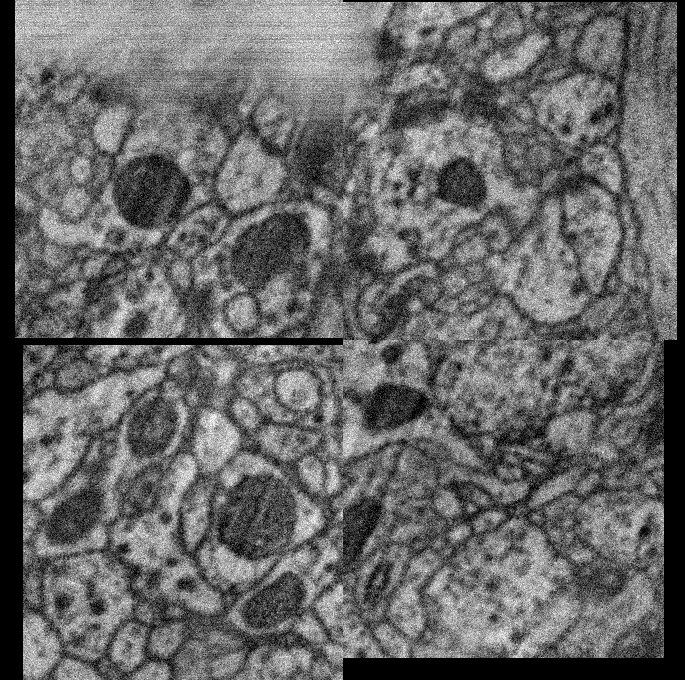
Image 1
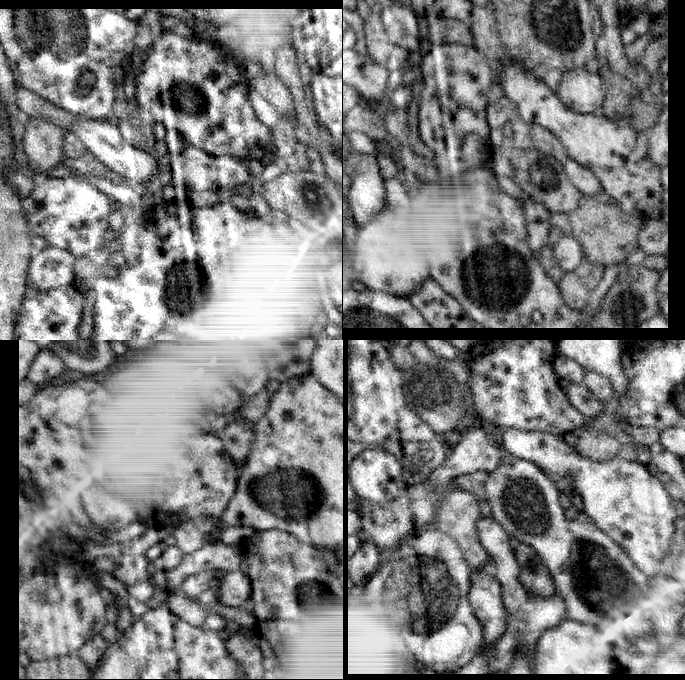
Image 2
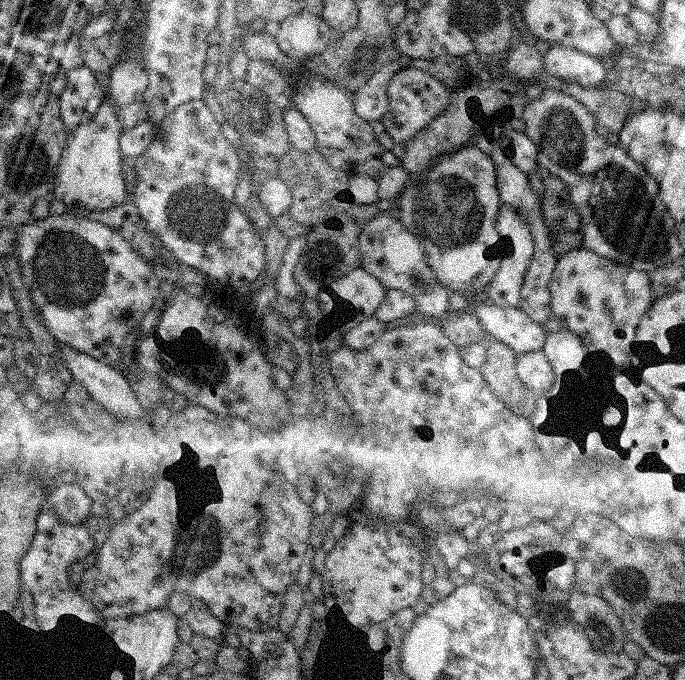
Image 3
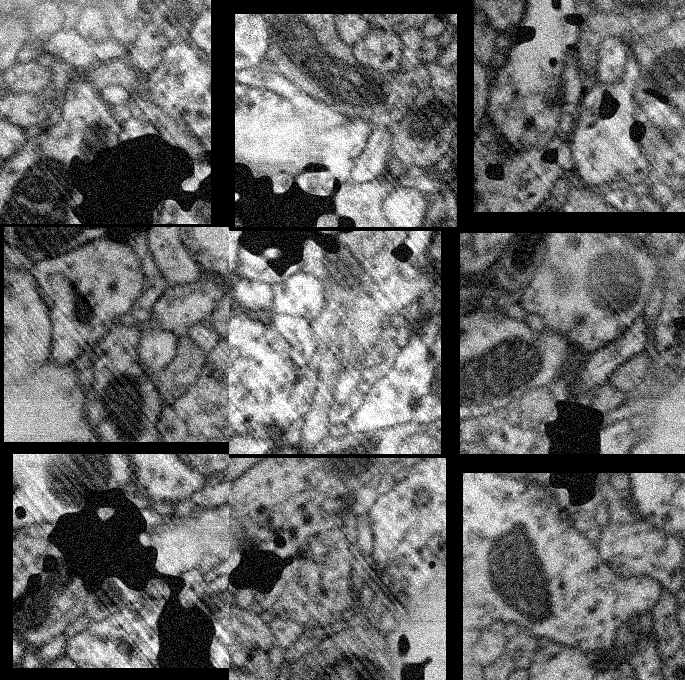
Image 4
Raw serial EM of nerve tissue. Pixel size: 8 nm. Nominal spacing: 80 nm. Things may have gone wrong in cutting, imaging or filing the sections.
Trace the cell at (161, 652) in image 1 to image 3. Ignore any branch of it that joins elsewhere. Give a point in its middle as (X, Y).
(511, 325)

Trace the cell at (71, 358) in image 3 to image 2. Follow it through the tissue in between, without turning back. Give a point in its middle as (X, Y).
(103, 139)

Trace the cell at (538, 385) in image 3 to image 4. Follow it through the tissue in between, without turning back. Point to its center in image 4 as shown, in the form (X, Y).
(157, 348)

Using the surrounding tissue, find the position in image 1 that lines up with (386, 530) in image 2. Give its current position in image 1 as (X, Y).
(289, 451)

